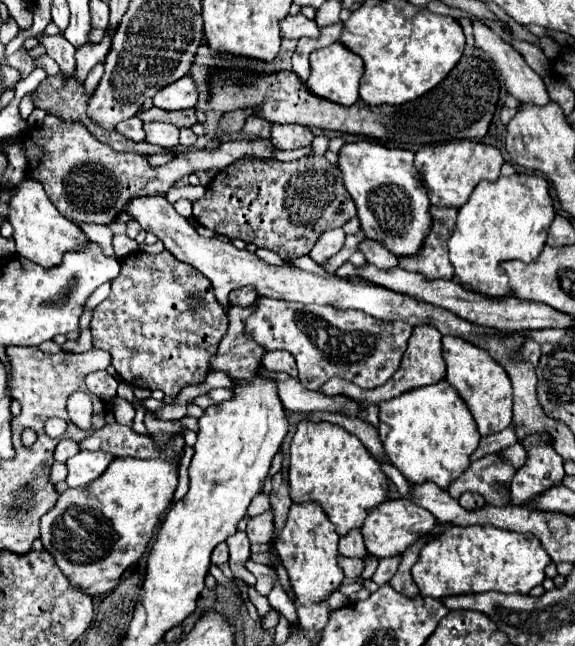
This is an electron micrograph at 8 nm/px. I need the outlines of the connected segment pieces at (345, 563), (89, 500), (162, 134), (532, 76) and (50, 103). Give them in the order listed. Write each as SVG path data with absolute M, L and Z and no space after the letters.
M338 556L338 564L344 570L344 576L348 580L356 580L360 576L360 572L364 570L362 558L344 558L344 556Z
M114 458L108 472L88 488L68 488L56 506L40 518L40 540L60 570L92 596L116 588L124 570L146 550L156 524L168 510L178 486L178 472L168 460Z
M150 122L150 124L144 124L144 132L146 132L146 142L150 144L158 144L164 148L178 146L178 128L172 124Z
M470 20L472 22L472 28L474 28L474 38L476 38L476 48L480 48L486 58L492 62L492 66L496 68L496 72L500 74L500 78L504 80L506 84L506 90L520 102L536 102L536 104L546 104L550 98L548 98L548 92L546 92L546 86L542 82L542 78L526 64L526 60L522 58L522 54L518 50L514 50L508 42L504 42L498 34L494 34L492 28L488 28L486 24L482 24L480 20Z
M58 74L52 80L42 80L34 94L36 108L42 108L62 120L80 120L88 128L88 96L84 94L84 86L80 86L74 78L62 84L62 76Z

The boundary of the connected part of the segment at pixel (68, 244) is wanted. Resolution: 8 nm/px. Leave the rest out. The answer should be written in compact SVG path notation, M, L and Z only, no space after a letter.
M24 178L20 186L16 186L14 194L8 200L8 222L14 228L14 240L16 250L20 256L26 256L28 260L36 260L44 268L52 268L60 264L62 254L68 248L78 248L84 244L84 232L78 224L72 220L66 220L56 206L50 202L48 194L44 192L42 184L38 180Z

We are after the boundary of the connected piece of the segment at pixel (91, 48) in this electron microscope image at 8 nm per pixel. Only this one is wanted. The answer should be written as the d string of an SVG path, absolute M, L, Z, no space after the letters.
M114 28L106 30L104 34L104 40L98 42L98 44L82 44L76 48L76 78L78 82L84 82L88 72L96 66L96 64L102 64L108 50L110 50L110 38L114 34Z

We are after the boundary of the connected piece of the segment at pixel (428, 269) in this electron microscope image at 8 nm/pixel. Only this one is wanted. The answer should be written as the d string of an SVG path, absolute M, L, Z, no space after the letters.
M430 206L432 224L418 256L400 256L398 266L410 272L420 272L428 280L452 278L454 268L448 260L448 240L456 226L458 208Z

